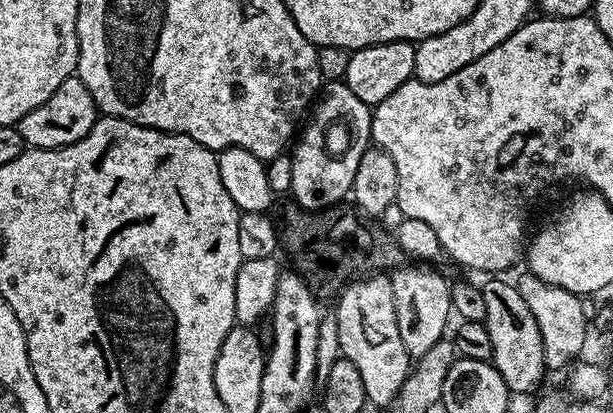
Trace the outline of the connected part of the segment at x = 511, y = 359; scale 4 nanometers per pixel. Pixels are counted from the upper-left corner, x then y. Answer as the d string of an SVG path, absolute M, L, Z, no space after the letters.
M489 279L486 280L489 282L481 285L483 300L487 306L484 322L487 335L491 335L491 364L497 368L499 375L503 375L503 383L507 383L510 394L536 394L542 388L541 380L547 374L543 335L539 335L539 323L535 323L535 315L531 315L527 303L523 303L523 295L519 295L516 284L509 282L508 285L501 280L505 279Z

